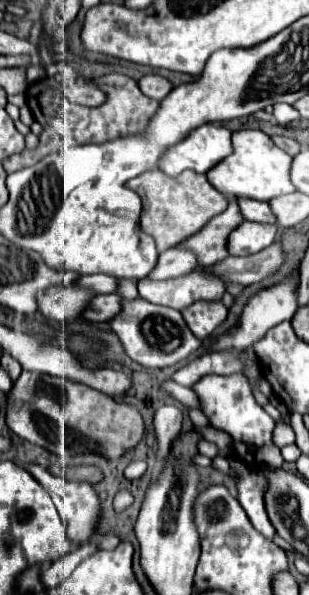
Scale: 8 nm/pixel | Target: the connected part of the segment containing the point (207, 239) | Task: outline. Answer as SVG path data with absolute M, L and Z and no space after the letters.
M233 197L229 199L229 207L227 211L223 211L223 215L217 215L215 219L211 219L211 223L207 223L207 227L199 235L193 235L181 247L191 247L191 251L199 253L199 265L203 267L217 265L229 257L229 249L227 249L229 235L243 221L245 219L241 215L237 199Z

